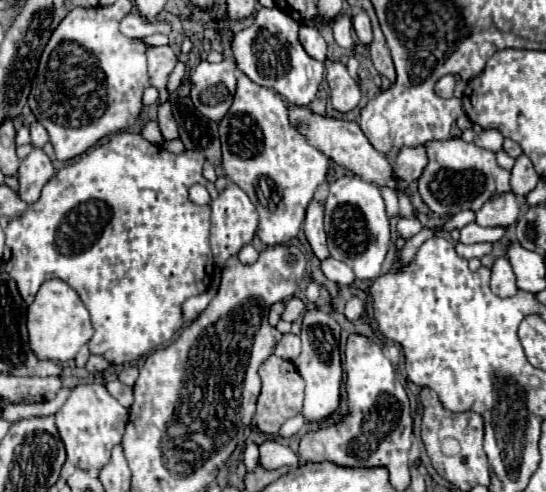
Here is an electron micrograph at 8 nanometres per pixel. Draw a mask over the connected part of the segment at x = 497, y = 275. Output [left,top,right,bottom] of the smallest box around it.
[491,257,519,297]

